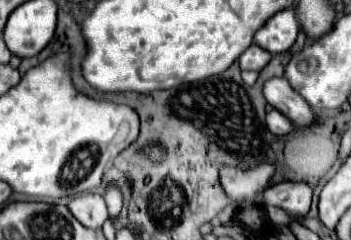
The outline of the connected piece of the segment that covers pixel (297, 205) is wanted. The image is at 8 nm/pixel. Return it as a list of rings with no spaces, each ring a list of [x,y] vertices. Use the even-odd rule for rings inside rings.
[[[292,181],[268,187],[266,193],[262,195],[264,207],[272,205],[284,209],[292,217],[292,221],[300,221],[306,217],[306,213],[310,211],[310,201],[312,201],[312,187],[306,183],[292,183]]]

